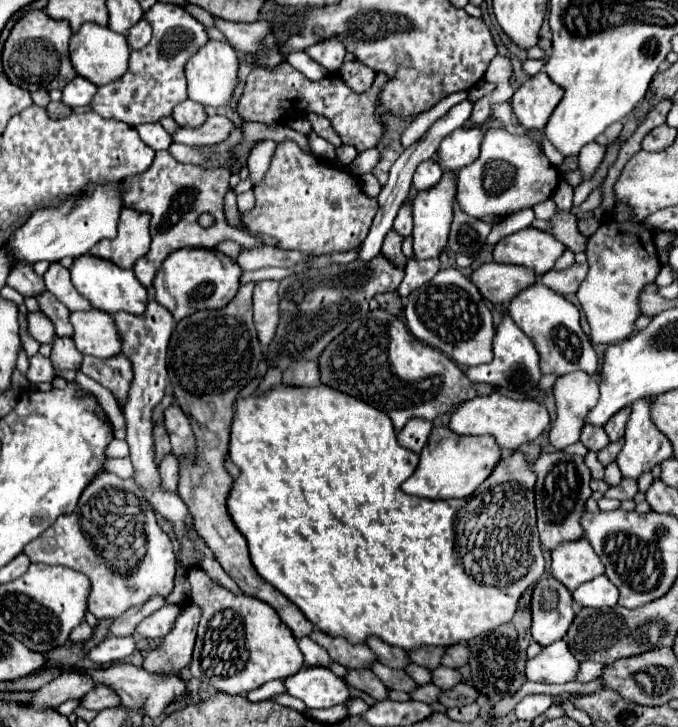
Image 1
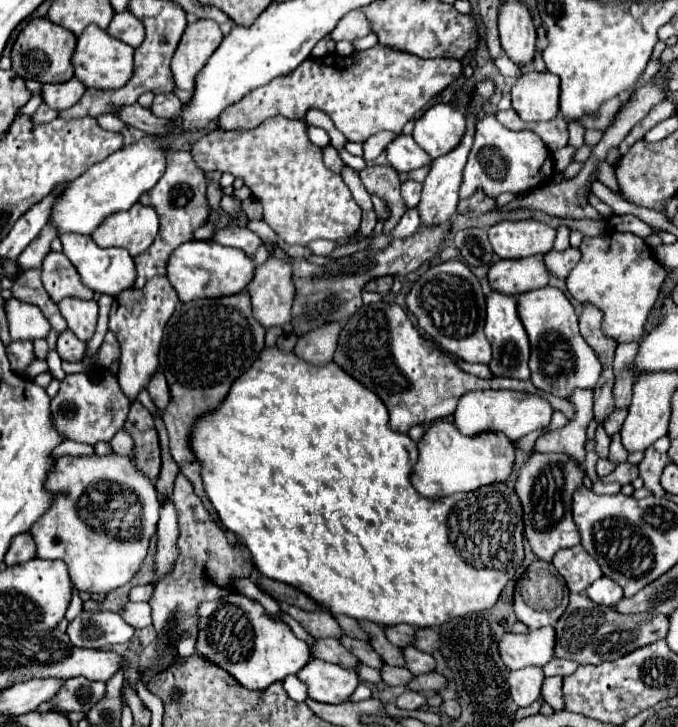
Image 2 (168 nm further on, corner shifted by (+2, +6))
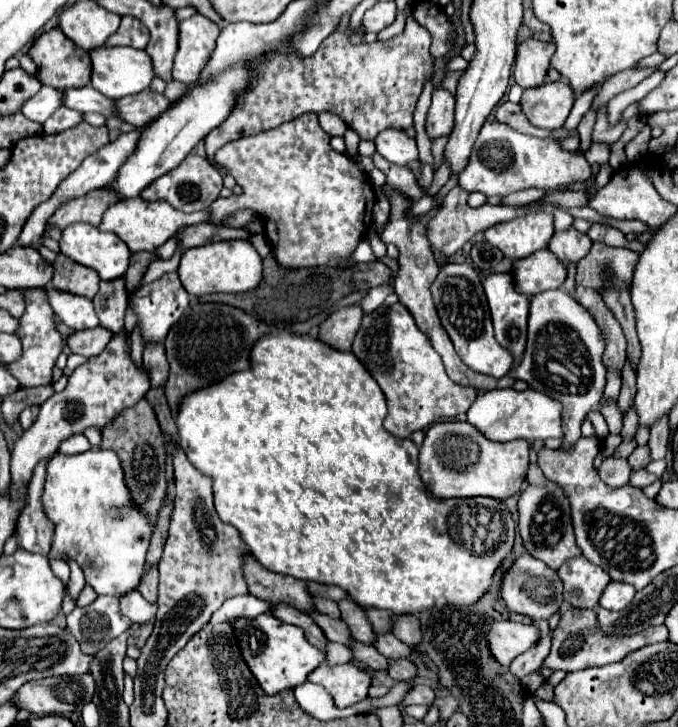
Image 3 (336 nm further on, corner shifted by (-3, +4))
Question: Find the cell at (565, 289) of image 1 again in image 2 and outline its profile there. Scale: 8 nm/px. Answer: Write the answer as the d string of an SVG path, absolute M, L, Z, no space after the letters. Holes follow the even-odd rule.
M568 246L562 252L550 250L544 254L544 262L546 262L550 274L554 274L558 278L566 278L578 260L580 260L580 248L574 248L574 246Z

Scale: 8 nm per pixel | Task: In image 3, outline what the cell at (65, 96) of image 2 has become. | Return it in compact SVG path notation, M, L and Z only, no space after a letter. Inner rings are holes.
M41 86L41 90L31 100L27 100L27 104L23 106L21 112L29 120L43 124L43 120L47 120L63 104L65 104L65 96L61 90L51 88L51 86Z

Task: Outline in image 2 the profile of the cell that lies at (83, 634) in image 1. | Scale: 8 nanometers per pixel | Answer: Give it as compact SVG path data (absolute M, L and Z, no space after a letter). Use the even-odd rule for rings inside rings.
M72 588L72 600L70 600L70 606L68 606L68 610L66 610L66 620L76 618L80 612L82 612L82 600L80 600L80 596L78 596L78 590Z

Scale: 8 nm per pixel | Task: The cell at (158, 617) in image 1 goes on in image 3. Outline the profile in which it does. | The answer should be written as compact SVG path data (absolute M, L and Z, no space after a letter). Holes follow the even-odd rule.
M133 590L129 594L123 594L119 600L121 600L121 612L123 612L123 616L127 616L131 622L145 624L145 622L149 622L149 620L155 618L157 604L147 602L137 590Z

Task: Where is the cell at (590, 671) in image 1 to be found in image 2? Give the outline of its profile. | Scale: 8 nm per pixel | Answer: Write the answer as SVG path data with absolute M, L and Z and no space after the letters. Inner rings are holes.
M554 658L554 662L548 662L544 666L544 676L568 676L578 668L576 662L570 660L562 660L562 658Z

